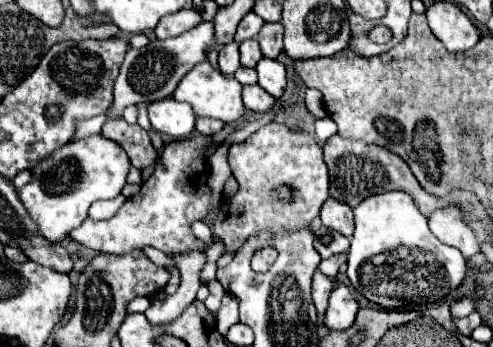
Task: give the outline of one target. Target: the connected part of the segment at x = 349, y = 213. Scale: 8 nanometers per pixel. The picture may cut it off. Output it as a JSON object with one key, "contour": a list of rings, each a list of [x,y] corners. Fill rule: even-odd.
{"contour":[[[329,197],[321,209],[321,221],[325,227],[339,231],[345,237],[353,235],[353,209],[347,203],[341,203]]]}

